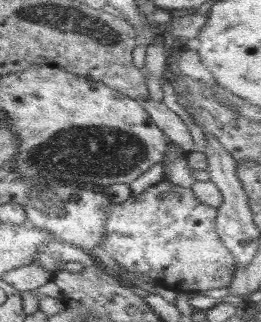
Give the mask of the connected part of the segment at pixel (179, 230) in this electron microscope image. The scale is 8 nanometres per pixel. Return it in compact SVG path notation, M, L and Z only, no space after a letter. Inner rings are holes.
M162 178L152 183L141 193L130 195L122 204L109 208L105 234L101 248L124 268L148 275L157 284L175 293L200 293L213 289L227 288L235 274L235 258L223 245L216 230L217 209L200 202L191 188L174 184Z

